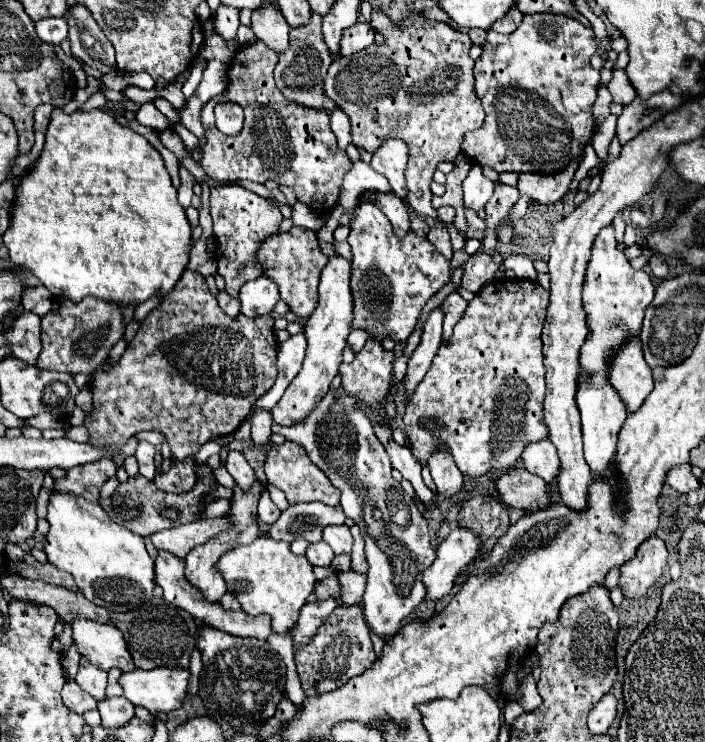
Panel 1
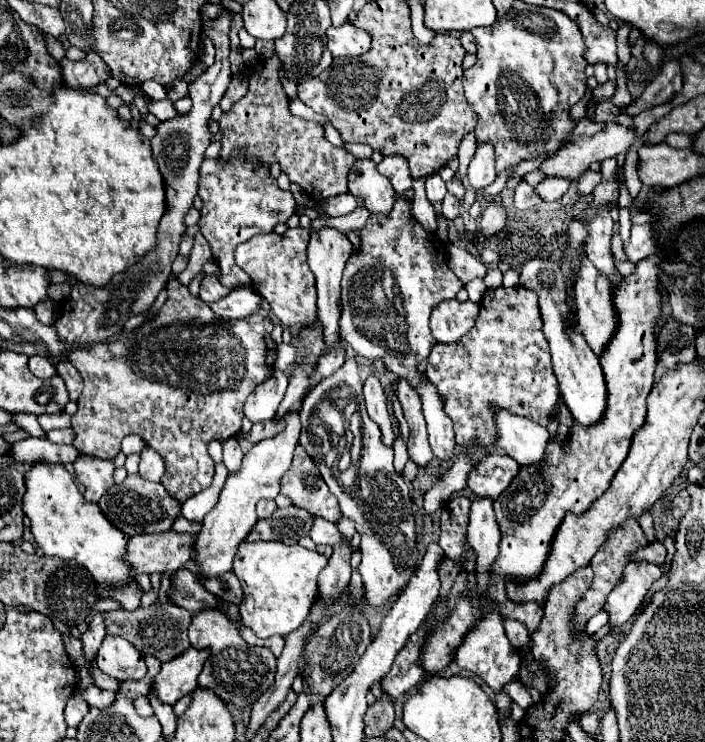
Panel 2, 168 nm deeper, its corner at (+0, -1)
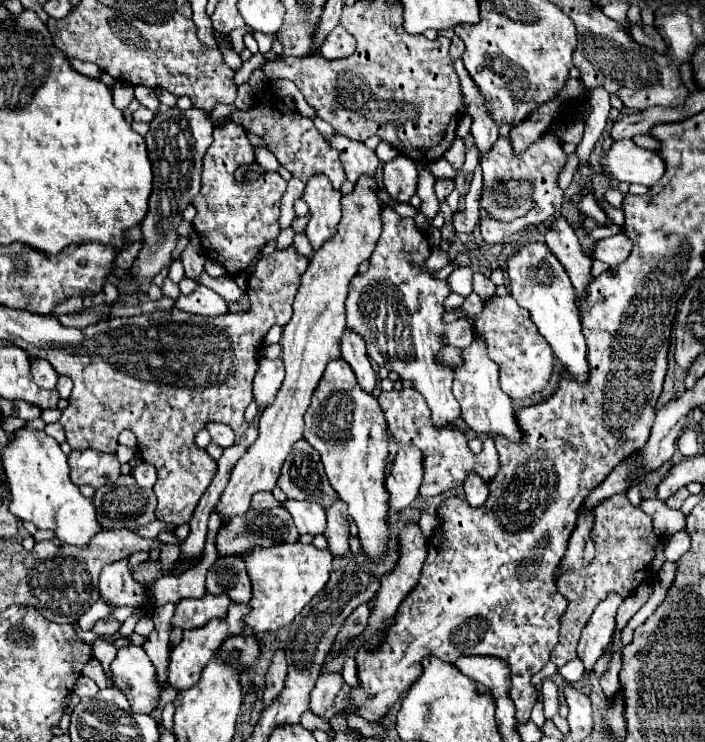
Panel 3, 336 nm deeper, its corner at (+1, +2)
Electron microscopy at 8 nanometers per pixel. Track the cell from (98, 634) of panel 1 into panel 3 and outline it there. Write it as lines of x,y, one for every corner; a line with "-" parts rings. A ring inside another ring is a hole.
122,646
110,664
114,684
128,696
132,710
152,714
158,708
158,682
154,682
154,666
142,646

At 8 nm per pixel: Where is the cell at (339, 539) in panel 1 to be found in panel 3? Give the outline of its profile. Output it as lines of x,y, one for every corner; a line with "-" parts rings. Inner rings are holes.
288,500
284,502
284,506
290,510
300,534
312,534
312,536
324,534
326,512
322,510
322,506
314,502
298,502
298,500

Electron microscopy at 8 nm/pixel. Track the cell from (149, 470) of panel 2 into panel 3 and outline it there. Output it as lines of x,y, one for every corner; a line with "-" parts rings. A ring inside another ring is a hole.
140,462
138,468
132,470
132,476
136,478
136,482
142,486
142,488
152,488
156,484
156,468
150,466
148,462

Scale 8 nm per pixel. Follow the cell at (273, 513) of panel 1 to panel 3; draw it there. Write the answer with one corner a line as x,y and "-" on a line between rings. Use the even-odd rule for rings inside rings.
258,492
252,498
252,508
254,510
270,510
270,508
278,508
280,502
272,496
272,492

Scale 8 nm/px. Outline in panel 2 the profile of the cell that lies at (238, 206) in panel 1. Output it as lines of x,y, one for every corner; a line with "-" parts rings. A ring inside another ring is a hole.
231,157
227,165
219,165
219,159
203,161
199,197
203,199
199,227
221,269
219,281
227,289
233,289
239,283
251,285
247,273
235,263
235,247
259,233
271,233
277,223
285,223
297,209
293,195
277,187
277,179
271,177
269,165
263,165
263,161
255,161
255,157

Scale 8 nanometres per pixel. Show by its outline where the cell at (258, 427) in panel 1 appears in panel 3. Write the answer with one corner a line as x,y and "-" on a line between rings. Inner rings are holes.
262,358
258,374
254,378
254,400
256,400
260,410
268,408
276,400
276,394
282,386
282,380
284,380
282,360
280,358
276,358
276,360

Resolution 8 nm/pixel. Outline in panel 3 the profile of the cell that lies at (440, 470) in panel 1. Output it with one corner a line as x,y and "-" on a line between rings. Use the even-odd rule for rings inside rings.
386,206
382,208
382,234
380,240
370,256
370,268
364,274
356,274
350,280
350,290
346,298
346,322
348,328
356,334
360,334
366,342
368,358
370,362
380,368
388,368
390,372
398,372
400,380
412,380
414,388
424,396
430,412
432,412
432,422
438,428
454,426
454,422
460,418
460,406
458,400
452,394
452,370
446,370
444,366
438,366
436,356
442,344
454,344
458,348
466,348
474,340
472,324
466,320
458,320
454,324
446,324
442,320
444,312
444,300
450,294
450,284
448,280
434,278
432,270
422,270
418,260
428,260
430,258
430,242
426,238
428,234
420,230
412,218
402,218
394,208

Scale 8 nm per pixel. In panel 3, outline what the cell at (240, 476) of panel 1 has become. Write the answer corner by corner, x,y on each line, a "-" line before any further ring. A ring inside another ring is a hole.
210,422
210,426
206,426
206,430
210,432
212,440
222,446
222,448
228,448
234,444
234,432
230,430
230,426
222,426
222,424
216,424
216,422

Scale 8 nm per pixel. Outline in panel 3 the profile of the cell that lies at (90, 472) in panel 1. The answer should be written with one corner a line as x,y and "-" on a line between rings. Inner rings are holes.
98,450
72,452
68,456
70,478
76,486
88,484
96,490
114,482
120,476
120,462
114,454
102,454

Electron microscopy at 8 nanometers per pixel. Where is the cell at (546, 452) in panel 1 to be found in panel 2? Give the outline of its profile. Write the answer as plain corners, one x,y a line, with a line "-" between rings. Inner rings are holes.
495,407
495,431
497,445
519,465
539,463
543,459
549,441
547,427

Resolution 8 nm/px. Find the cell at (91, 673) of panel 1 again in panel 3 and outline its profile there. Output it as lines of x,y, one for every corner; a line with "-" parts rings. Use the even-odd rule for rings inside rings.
128,560
104,566
100,574
100,596
112,608
118,606
140,608
150,600
144,586
140,586
132,578
128,570

